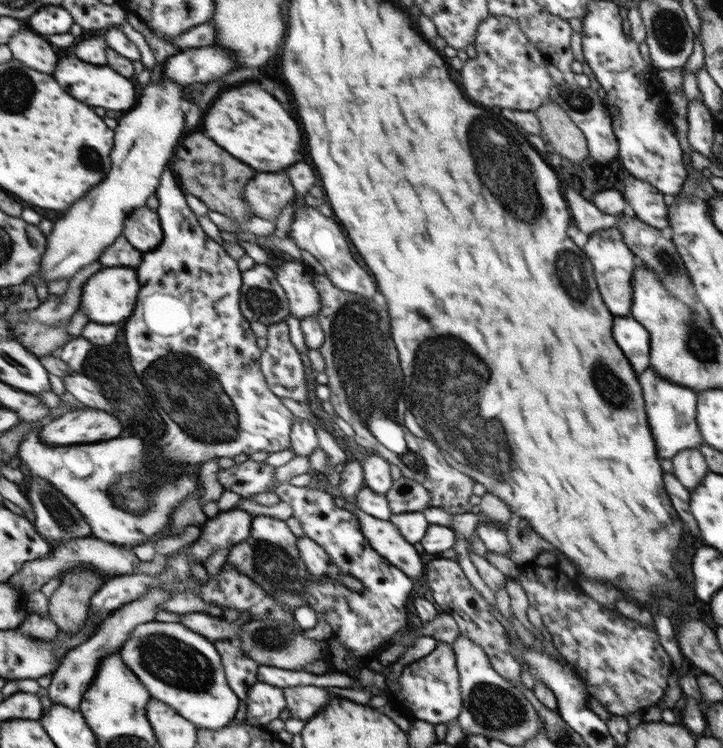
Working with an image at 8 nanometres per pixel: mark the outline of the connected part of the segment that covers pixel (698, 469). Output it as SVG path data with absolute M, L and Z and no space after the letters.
M697 448L681 450L670 458L672 462L672 475L691 492L701 478L707 474L707 462Z

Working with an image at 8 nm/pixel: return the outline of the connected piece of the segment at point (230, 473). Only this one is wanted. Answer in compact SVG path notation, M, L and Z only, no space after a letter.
M248 458L227 469L219 469L217 478L225 491L232 491L240 498L249 498L259 493L273 492L274 469L264 461L255 462Z

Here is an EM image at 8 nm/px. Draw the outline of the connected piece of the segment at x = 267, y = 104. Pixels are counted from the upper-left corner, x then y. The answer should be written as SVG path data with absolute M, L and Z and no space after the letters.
M255 84L225 92L205 116L207 136L217 140L227 152L255 172L274 173L285 170L295 162L301 132L297 122L283 110L283 106Z

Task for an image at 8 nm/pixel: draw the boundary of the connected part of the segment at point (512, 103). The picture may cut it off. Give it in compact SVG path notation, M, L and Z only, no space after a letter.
M490 15L480 24L473 45L477 56L464 61L459 70L461 88L465 88L471 100L485 106L532 112L550 102L548 92L553 83L545 70L545 61L513 19Z

